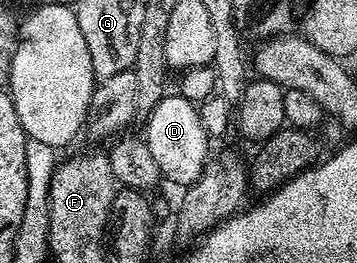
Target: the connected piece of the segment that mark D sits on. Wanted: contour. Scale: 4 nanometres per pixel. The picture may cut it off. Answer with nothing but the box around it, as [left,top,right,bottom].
[143,95,211,187]

